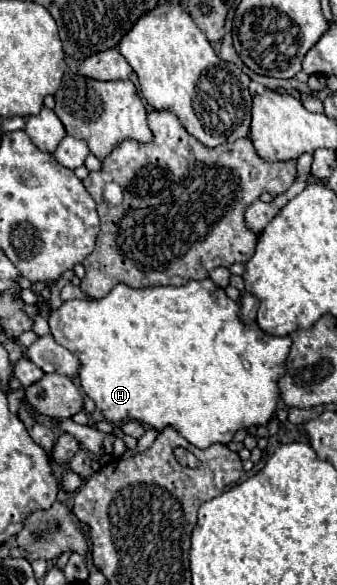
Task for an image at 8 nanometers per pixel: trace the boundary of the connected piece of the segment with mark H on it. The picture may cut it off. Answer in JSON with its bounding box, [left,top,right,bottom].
[48,279,292,449]

